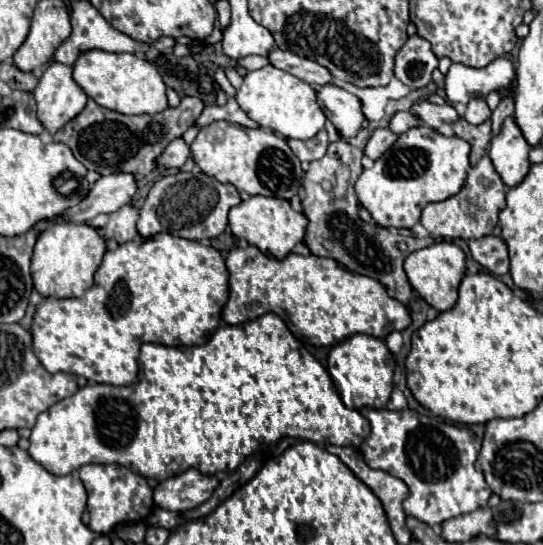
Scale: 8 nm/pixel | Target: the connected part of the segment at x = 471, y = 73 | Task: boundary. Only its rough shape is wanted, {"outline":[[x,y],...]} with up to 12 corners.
{"outline":[[498,57],[482,69],[452,63],[446,99],[466,105],[506,89],[514,67]]}

